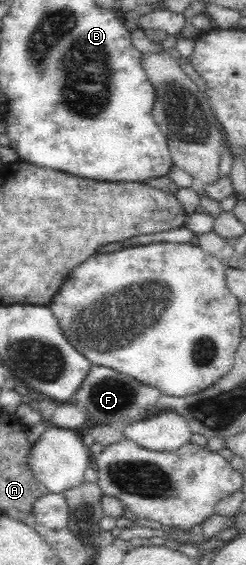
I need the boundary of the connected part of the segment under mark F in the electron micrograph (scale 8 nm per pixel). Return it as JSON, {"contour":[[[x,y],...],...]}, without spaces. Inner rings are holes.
{"contour":[[[98,365],[89,367],[89,373],[81,381],[79,389],[75,391],[75,401],[79,406],[87,409],[89,419],[103,425],[115,426],[117,423],[119,427],[156,415],[159,412],[157,409],[159,397],[161,397],[160,389],[141,383],[114,369]]]}

